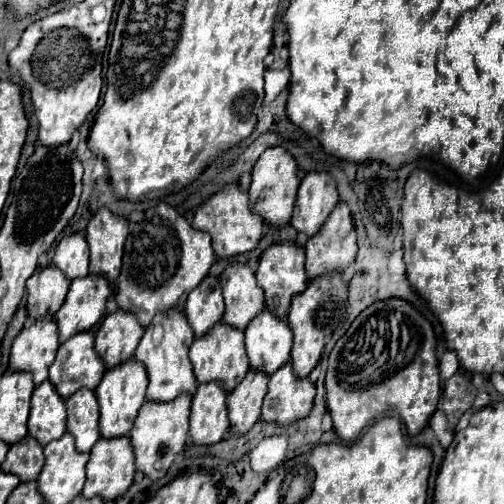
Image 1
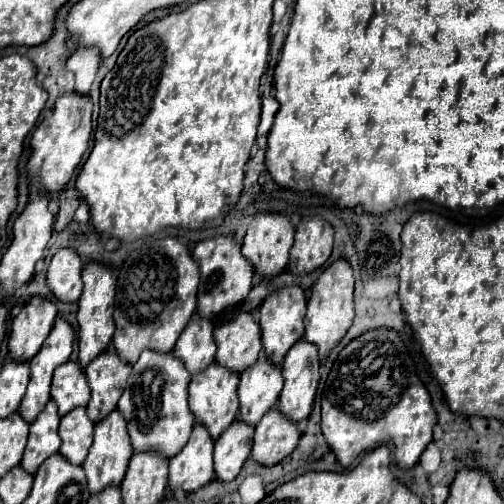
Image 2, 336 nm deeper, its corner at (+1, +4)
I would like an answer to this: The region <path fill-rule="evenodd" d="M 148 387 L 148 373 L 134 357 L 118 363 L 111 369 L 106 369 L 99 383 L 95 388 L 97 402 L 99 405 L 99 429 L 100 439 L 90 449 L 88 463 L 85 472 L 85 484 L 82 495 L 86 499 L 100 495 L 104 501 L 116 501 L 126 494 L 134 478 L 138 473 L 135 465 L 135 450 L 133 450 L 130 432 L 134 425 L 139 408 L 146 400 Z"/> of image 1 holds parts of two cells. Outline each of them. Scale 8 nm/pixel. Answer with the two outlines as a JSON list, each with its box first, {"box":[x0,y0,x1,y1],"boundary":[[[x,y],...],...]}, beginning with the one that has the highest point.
[{"box":[94,357,147,437],"boundary":[[[131,357],[128,361],[123,361],[123,363],[118,363],[111,369],[105,370],[99,386],[94,389],[99,405],[101,437],[130,436],[139,408],[146,400],[147,387],[147,369],[144,369],[143,363],[140,363],[134,357]]]},{"box":[82,436,138,501],"boundary":[[[130,436],[105,438],[100,437],[90,449],[85,472],[85,484],[82,495],[86,499],[100,495],[104,501],[116,501],[126,494],[134,478],[138,475],[135,465],[135,450],[133,450]]]}]

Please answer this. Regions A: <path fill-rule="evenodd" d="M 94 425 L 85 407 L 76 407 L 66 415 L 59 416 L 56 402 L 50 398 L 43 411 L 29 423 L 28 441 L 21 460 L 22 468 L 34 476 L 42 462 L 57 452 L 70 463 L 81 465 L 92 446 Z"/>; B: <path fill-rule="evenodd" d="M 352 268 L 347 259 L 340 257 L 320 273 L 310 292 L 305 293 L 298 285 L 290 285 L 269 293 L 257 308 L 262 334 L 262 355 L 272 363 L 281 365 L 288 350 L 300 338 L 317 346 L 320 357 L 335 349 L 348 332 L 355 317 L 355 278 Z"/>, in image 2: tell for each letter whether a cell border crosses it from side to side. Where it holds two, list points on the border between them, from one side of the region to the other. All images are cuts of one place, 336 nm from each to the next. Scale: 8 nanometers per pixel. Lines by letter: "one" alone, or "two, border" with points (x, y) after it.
A: two, border (61, 416), (57, 426), (57, 435), (60, 438), (59, 451)
B: two, border (308, 293), (306, 311), (303, 318), (303, 337)

